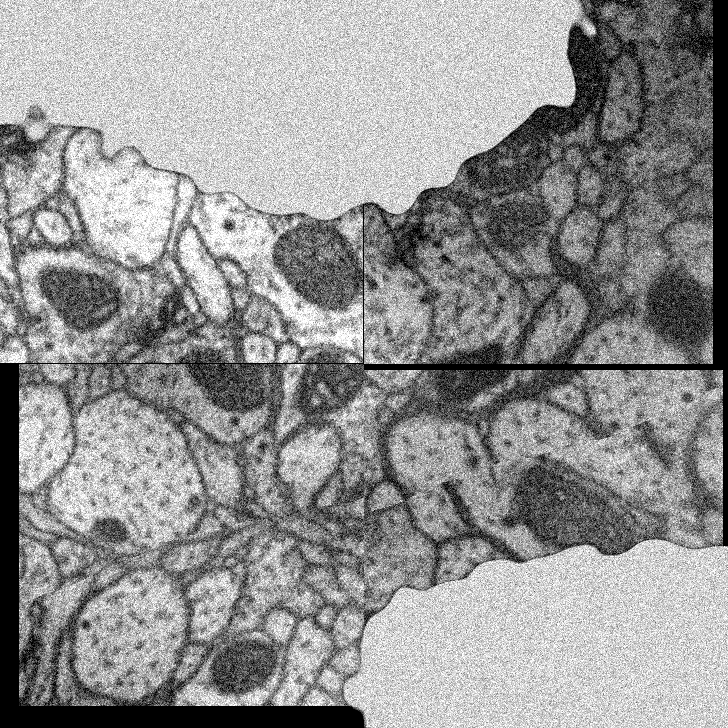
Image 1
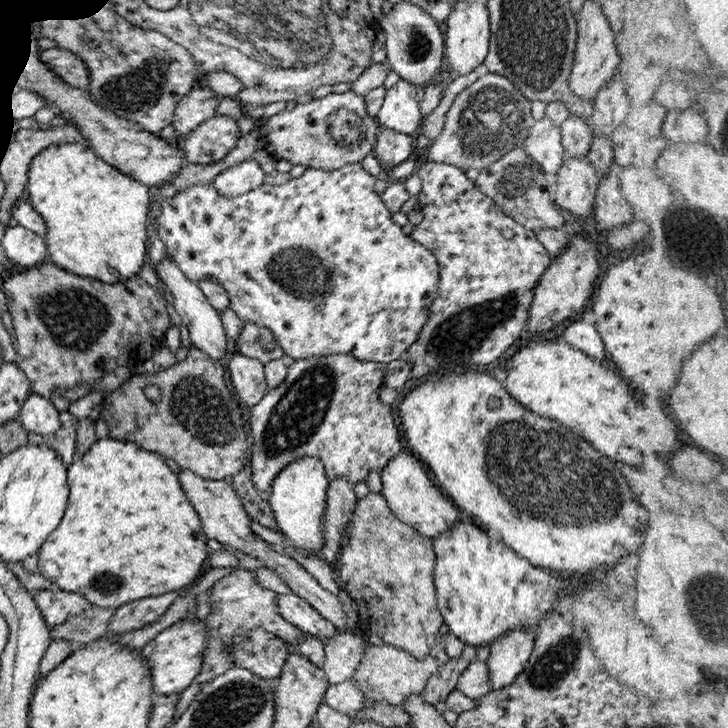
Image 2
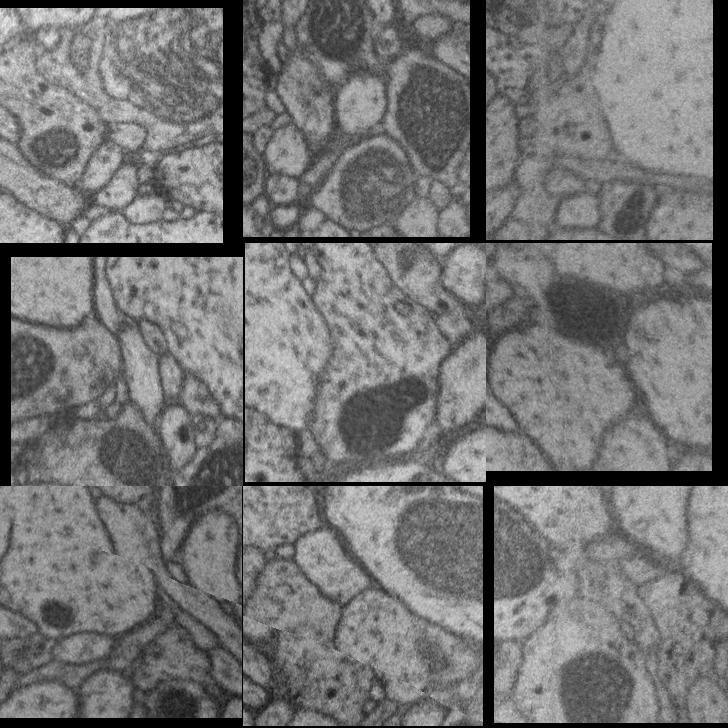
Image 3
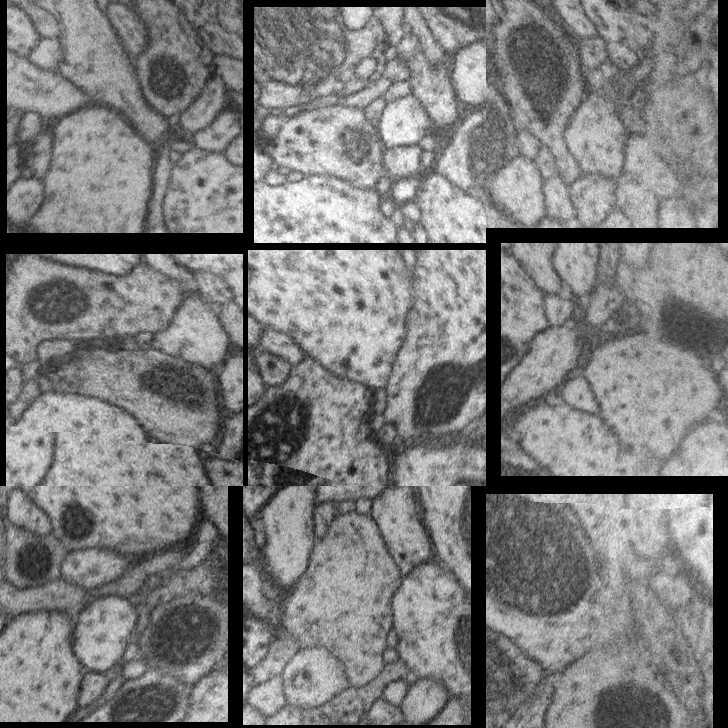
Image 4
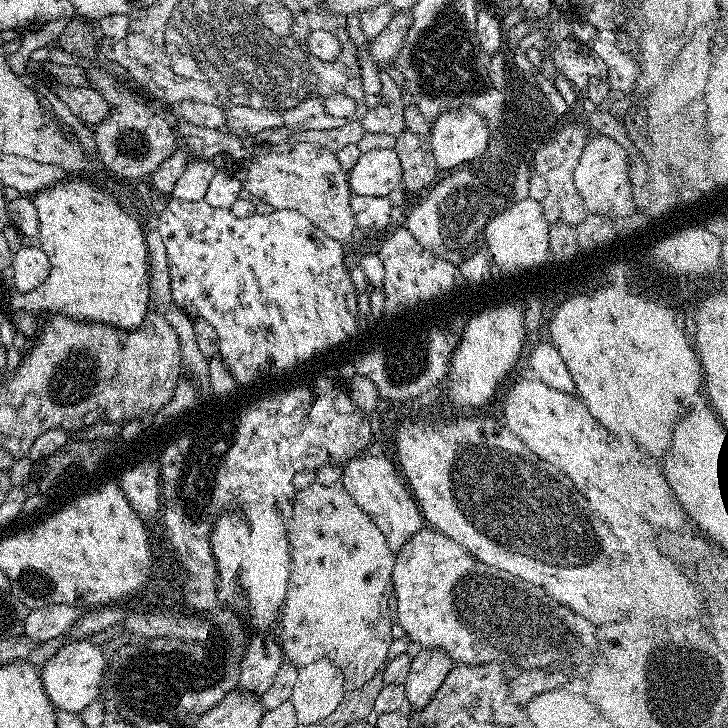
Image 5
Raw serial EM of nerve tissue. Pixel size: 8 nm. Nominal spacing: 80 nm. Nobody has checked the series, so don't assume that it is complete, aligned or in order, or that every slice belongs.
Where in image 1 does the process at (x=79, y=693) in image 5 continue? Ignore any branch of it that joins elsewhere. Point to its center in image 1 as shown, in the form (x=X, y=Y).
(x=211, y=596)

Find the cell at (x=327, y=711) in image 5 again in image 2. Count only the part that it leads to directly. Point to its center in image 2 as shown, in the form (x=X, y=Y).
(x=387, y=675)

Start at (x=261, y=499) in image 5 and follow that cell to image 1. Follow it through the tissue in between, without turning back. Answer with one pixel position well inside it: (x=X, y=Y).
(x=348, y=379)

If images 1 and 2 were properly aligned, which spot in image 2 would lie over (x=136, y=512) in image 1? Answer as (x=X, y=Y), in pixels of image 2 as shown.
(x=134, y=557)

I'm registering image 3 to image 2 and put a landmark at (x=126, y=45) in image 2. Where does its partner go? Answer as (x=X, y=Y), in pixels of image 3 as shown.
(x=49, y=103)

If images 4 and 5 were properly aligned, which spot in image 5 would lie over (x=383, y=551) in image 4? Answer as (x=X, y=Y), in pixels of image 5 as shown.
(x=370, y=523)

